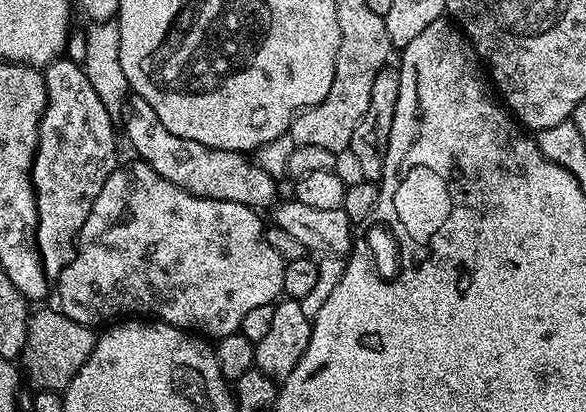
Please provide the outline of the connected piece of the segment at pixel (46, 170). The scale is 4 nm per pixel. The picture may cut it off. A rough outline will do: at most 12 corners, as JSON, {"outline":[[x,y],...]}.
{"outline":[[80,63],[43,69],[33,159],[41,261],[60,276],[118,167]]}

